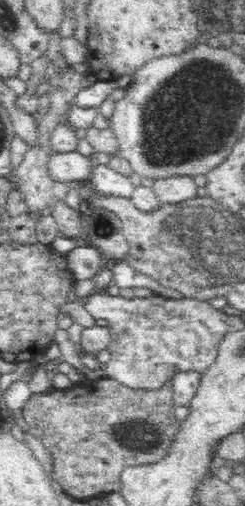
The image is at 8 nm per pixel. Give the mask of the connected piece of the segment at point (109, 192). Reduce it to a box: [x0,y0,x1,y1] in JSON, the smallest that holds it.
[87,164,135,197]

